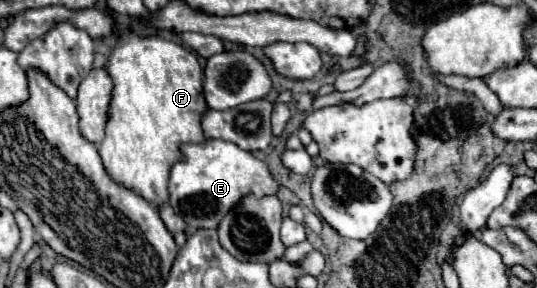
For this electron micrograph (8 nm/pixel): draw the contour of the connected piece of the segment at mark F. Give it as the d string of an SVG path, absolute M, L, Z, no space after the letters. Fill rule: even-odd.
M128 33L118 41L118 47L112 51L106 69L114 79L114 91L112 91L108 125L106 125L106 137L98 145L102 163L110 179L114 179L118 185L138 193L154 207L166 205L170 199L168 197L170 167L184 159L180 145L206 141L200 123L208 111L202 93L202 67L190 51L186 51L182 45L174 41L166 41L160 37L138 37Z

